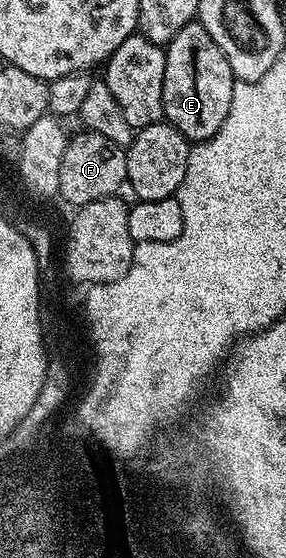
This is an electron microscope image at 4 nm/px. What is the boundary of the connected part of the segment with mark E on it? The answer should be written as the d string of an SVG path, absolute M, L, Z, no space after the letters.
M186 24L165 48L165 86L163 87L163 114L166 123L185 137L188 142L213 138L229 114L233 102L233 86L236 78L231 72L221 46L209 38L202 24Z

